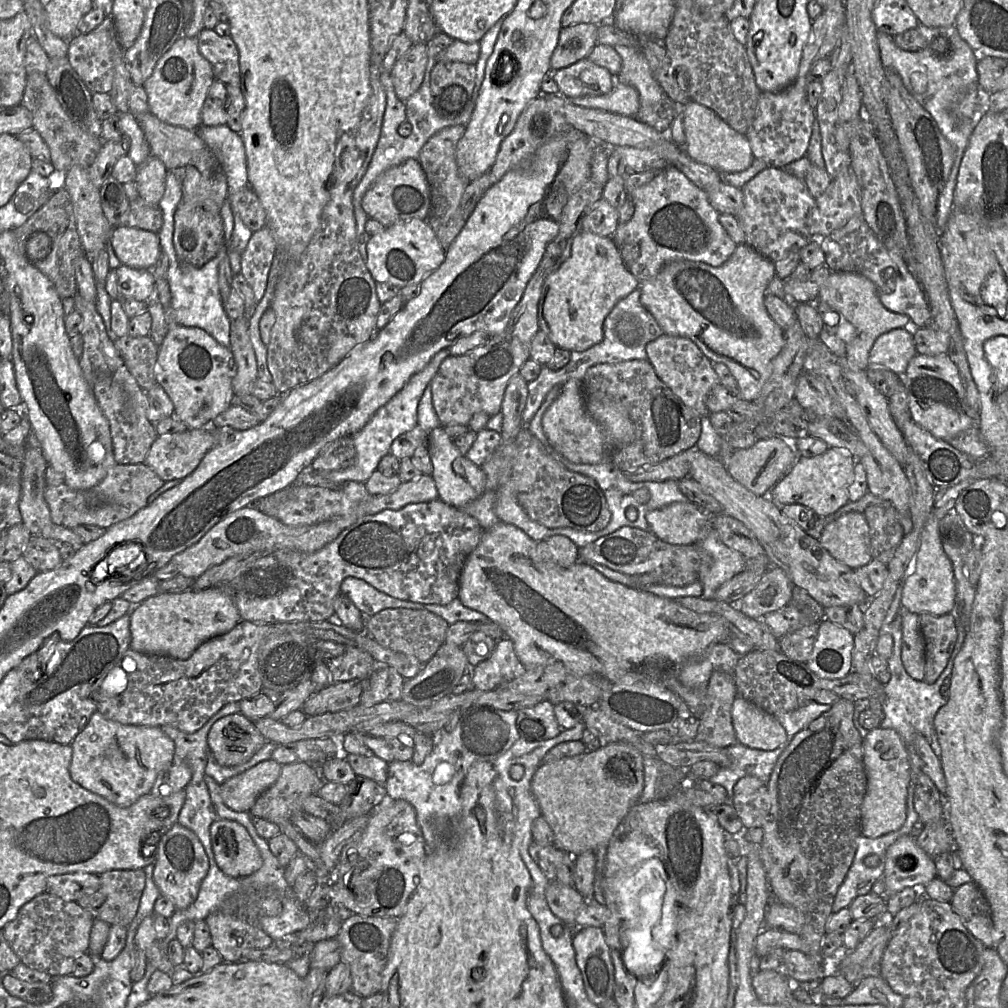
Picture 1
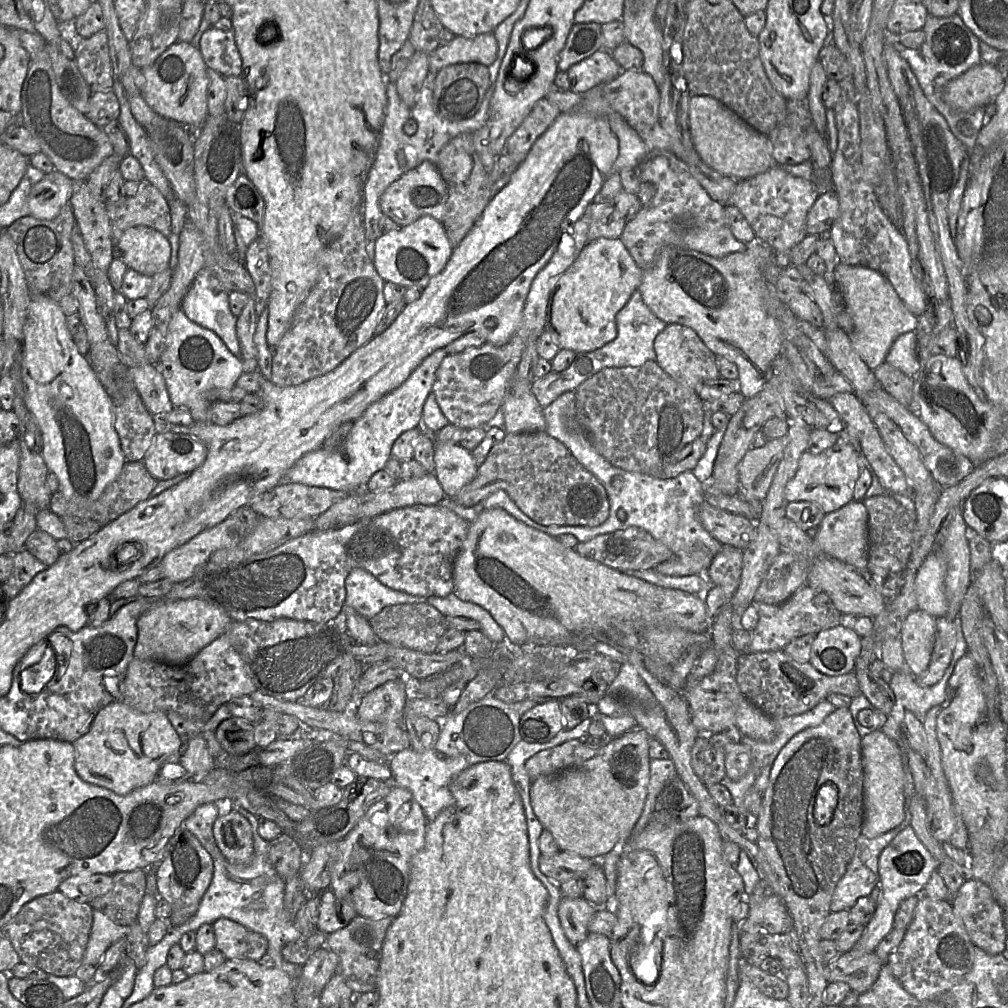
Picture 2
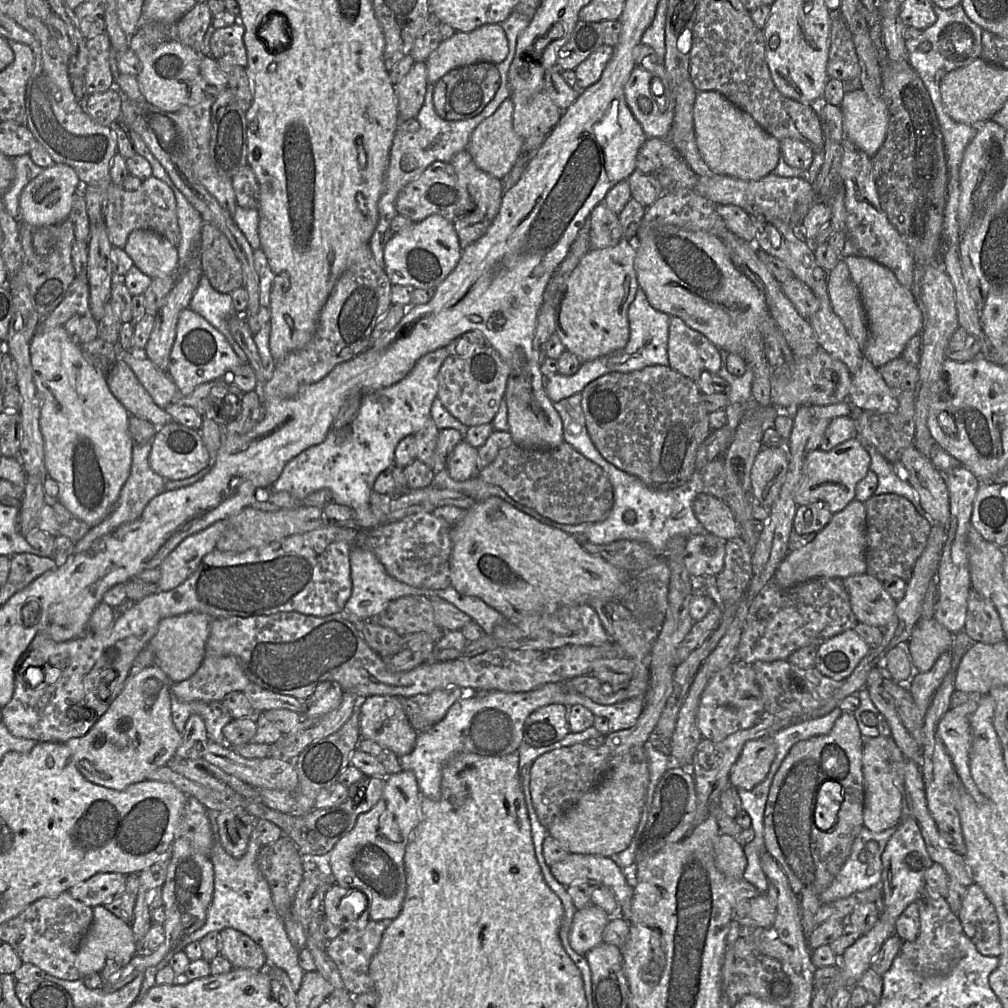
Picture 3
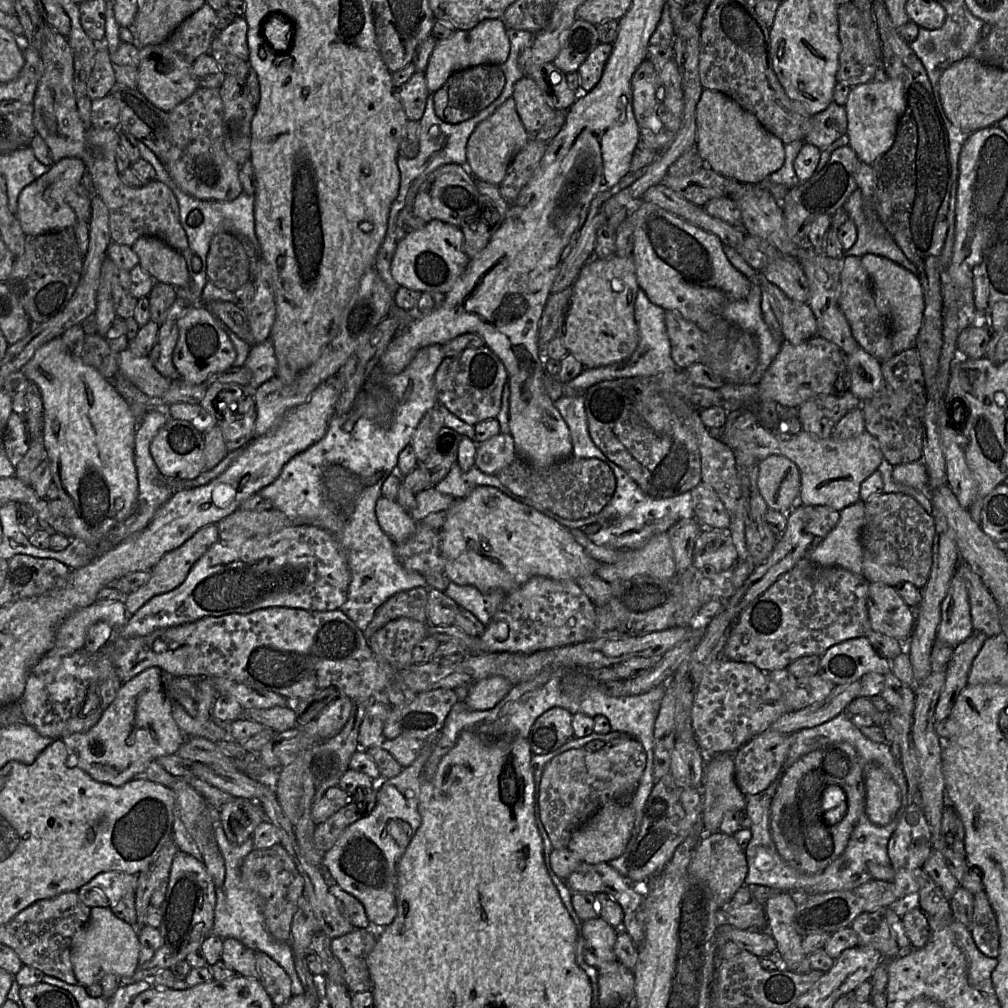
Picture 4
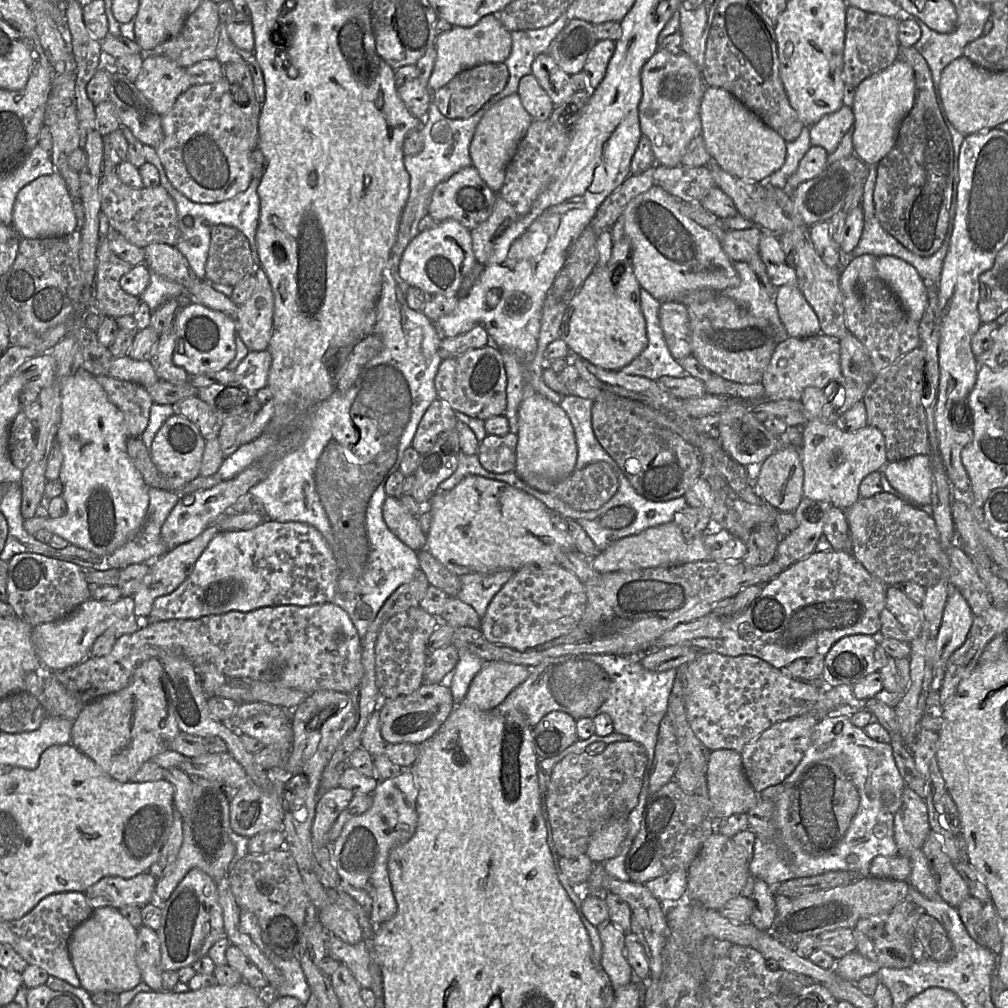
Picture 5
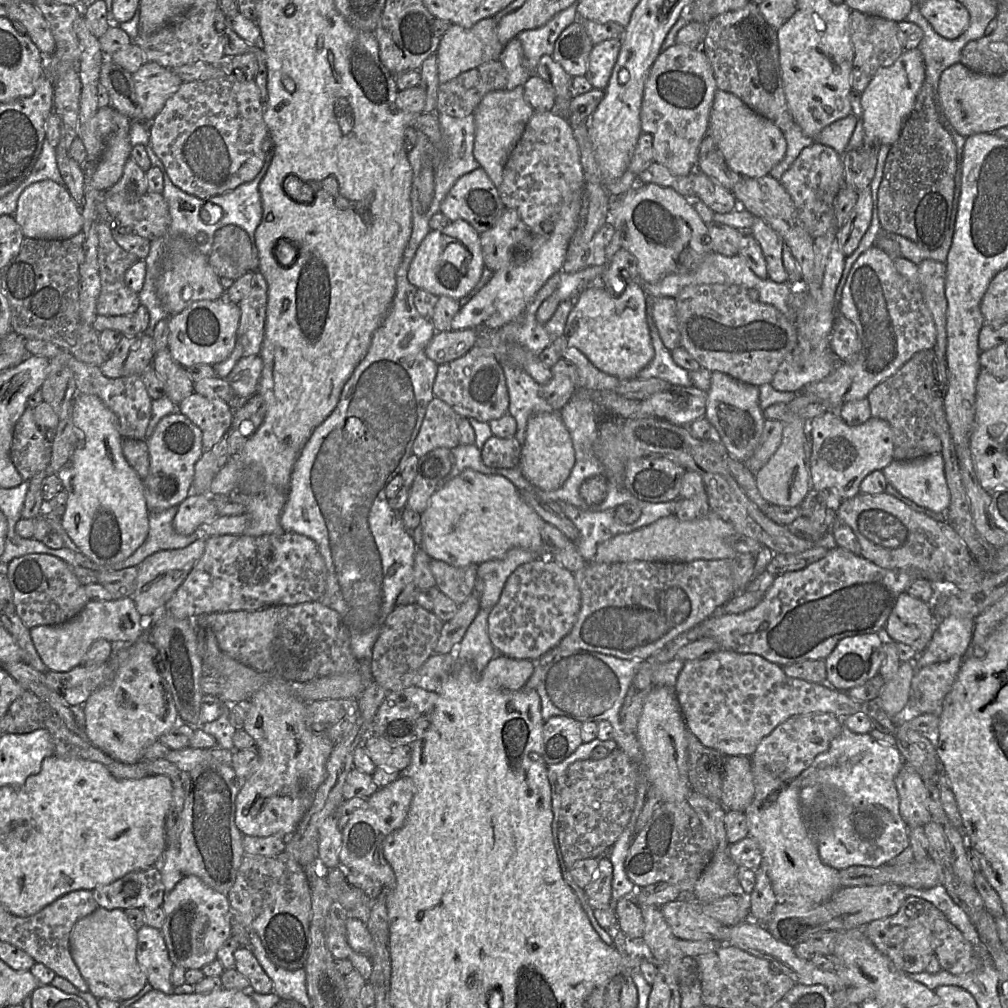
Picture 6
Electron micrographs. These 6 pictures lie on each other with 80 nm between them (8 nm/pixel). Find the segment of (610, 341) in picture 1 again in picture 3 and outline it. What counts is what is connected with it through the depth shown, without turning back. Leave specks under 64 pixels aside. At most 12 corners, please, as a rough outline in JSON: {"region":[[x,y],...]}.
{"region":[[640,287],[624,348],[545,377],[553,403],[608,373],[668,366],[670,316]]}

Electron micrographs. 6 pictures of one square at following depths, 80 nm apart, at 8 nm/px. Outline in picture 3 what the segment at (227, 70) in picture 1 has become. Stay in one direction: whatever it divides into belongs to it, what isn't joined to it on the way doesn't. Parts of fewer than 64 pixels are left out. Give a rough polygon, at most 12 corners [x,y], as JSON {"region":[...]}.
{"region":[[238,20],[215,30],[210,56],[246,67],[244,33]]}

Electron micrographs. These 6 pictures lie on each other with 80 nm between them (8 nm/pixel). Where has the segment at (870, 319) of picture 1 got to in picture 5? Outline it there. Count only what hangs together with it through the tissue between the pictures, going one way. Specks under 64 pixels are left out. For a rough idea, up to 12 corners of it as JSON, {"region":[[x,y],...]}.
{"region":[[881,256],[875,269],[907,315],[919,323],[928,290],[916,268]]}

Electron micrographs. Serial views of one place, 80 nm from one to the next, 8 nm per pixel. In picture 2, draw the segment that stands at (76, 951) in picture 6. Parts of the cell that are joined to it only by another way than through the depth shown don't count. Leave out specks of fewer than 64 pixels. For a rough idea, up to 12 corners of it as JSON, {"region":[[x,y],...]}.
{"region":[[93,909],[82,963],[97,966],[127,928]]}

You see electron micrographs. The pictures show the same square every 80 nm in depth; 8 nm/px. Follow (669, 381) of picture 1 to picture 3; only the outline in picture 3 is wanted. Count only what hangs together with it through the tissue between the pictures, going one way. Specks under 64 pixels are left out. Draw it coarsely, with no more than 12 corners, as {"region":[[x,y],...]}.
{"region":[[670,316],[668,366],[695,383],[721,350]]}

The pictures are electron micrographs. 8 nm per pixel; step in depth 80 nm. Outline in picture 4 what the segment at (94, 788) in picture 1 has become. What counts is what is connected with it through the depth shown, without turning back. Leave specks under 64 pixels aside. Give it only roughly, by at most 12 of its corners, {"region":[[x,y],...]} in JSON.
{"region":[[160,668],[124,682],[87,732],[61,738],[119,787],[186,737]]}

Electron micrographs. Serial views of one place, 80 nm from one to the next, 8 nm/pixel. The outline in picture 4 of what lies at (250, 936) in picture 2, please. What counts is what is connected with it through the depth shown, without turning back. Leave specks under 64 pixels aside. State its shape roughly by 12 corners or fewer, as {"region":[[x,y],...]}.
{"region":[[223,939],[223,962],[237,975],[260,979],[256,952]]}

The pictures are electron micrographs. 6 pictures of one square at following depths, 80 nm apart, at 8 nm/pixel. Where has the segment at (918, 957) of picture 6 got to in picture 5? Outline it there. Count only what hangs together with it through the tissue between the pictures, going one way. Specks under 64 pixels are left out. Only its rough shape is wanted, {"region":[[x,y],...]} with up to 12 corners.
{"region":[[905,898],[861,918],[856,950],[880,968],[915,962],[921,906]]}

